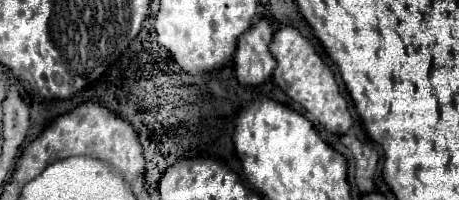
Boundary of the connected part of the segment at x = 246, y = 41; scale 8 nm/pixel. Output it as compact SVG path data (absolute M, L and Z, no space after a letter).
M267 20L253 24L239 36L235 52L235 76L241 86L259 86L267 82L275 70L275 58L269 52L273 28Z

